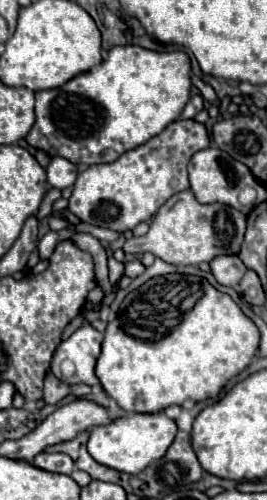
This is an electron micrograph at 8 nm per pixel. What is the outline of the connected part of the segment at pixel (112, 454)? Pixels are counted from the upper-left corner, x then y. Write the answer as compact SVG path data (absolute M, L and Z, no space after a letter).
M129 412L109 426L95 426L93 430L89 430L87 452L107 468L127 474L139 474L149 462L163 458L169 442L173 442L173 434L177 434L177 424L163 412Z

